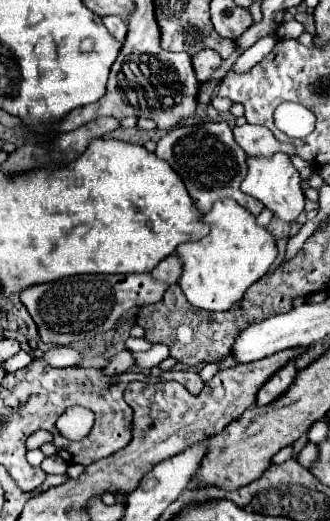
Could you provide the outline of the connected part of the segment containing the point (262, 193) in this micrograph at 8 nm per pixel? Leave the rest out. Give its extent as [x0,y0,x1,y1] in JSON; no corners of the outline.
[242,153,304,223]

